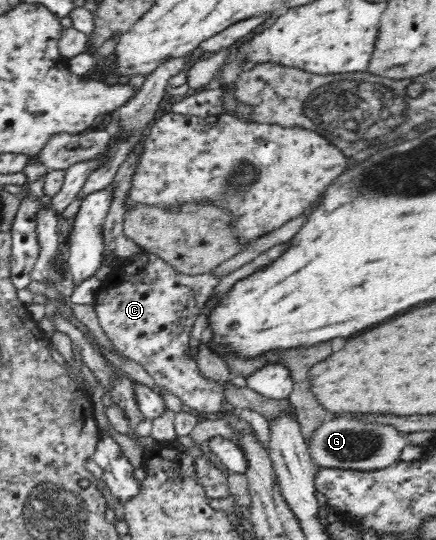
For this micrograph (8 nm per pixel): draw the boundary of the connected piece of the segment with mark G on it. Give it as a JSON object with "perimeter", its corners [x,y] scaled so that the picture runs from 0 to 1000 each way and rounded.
{"perimeter":[[[752,772],[720,806],[700,817],[713,857],[729,867],[812,869],[814,872],[872,872],[920,854],[922,833],[940,822],[940,798],[913,798],[899,787],[839,783],[830,772]]]}

